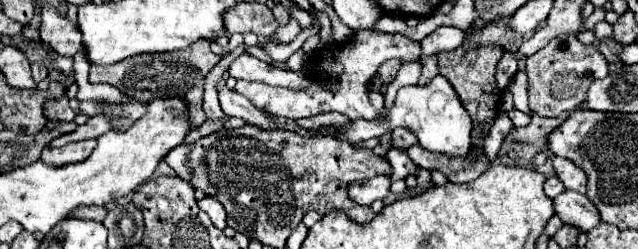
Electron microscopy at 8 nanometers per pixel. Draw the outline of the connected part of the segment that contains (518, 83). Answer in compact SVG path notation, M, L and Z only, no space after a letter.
M517 71L515 77L511 79L511 83L509 83L509 91L513 93L515 109L533 115L533 111L529 109L529 103L527 103L527 77L525 77L521 71Z

